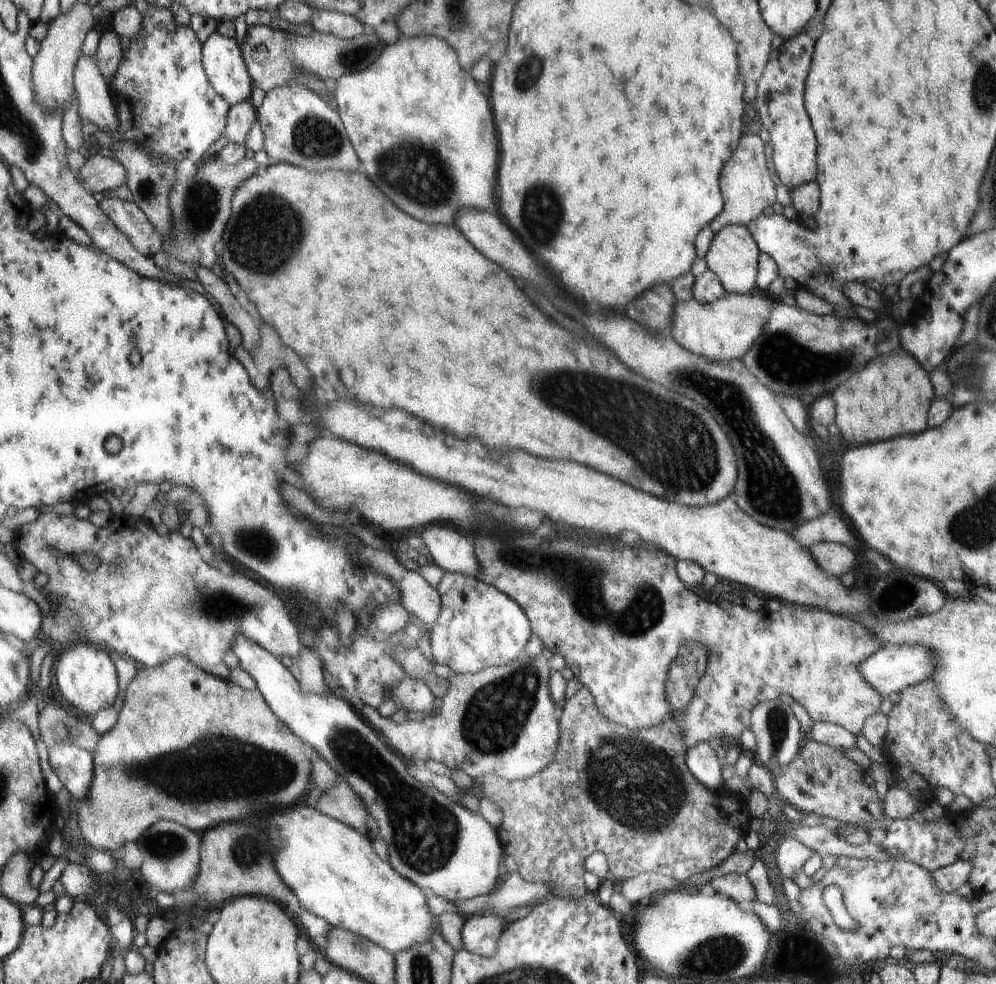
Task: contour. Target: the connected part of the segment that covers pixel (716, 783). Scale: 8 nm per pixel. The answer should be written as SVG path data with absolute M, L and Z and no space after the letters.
M699 742L687 748L685 763L690 772L705 786L721 792L724 788L722 769L715 751L715 744Z

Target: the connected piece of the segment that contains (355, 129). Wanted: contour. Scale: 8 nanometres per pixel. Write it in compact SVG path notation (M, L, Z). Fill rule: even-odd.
M433 36L398 38L394 44L386 46L382 54L368 68L338 78L333 99L337 102L336 110L348 138L358 158L364 164L366 176L376 184L376 188L380 188L408 216L412 216L416 220L424 220L428 224L451 224L455 212L462 207L496 212L492 194L496 194L494 186L496 186L496 164L498 164L498 146L496 146L498 140L496 140L496 130L494 130L491 104L486 94L481 94L477 82L470 73L460 66L454 49L447 42Z

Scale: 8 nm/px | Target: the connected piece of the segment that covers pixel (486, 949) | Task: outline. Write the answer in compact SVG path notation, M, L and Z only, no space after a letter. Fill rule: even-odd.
M476 913L465 917L461 929L464 950L481 957L491 957L497 949L497 940L507 924L492 913Z

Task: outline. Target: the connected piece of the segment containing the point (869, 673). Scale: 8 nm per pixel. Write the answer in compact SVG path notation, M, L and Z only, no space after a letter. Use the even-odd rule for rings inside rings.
M886 645L861 664L861 673L884 698L892 692L899 693L906 687L932 679L936 667L936 655L933 655L932 649L918 645Z

